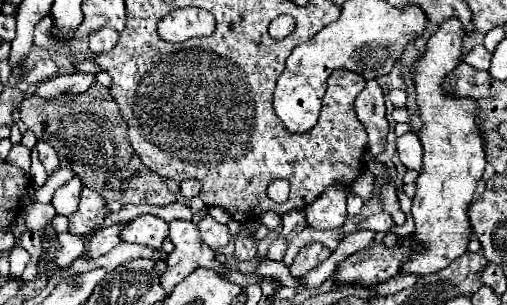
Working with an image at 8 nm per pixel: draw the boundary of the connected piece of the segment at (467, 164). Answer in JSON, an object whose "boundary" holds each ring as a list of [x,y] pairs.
{"boundary":[[[448,19],[440,25],[440,29],[430,37],[430,43],[426,45],[426,51],[420,55],[420,61],[414,65],[414,81],[416,81],[416,99],[420,105],[420,117],[422,117],[422,129],[418,133],[422,145],[424,145],[424,165],[420,171],[420,177],[416,179],[416,195],[412,203],[412,217],[414,217],[414,241],[418,241],[416,247],[410,251],[408,263],[400,265],[400,275],[428,275],[436,273],[444,267],[448,267],[456,257],[466,253],[466,245],[472,235],[472,227],[468,221],[468,205],[472,203],[474,189],[478,181],[482,179],[486,155],[482,147],[482,137],[478,133],[480,123],[476,119],[476,101],[474,99],[458,99],[448,97],[448,93],[442,89],[442,79],[458,65],[458,57],[462,55],[460,45],[464,39],[462,23],[458,19]]]}

